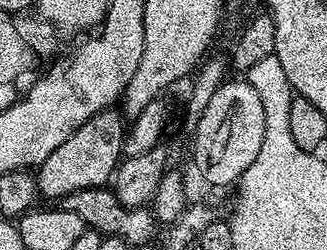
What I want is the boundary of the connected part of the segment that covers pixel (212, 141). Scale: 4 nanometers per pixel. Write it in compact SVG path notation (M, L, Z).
M246 80L231 81L224 81L223 86L213 92L213 100L209 100L205 116L201 116L201 124L197 124L193 135L195 166L211 186L238 183L245 168L257 160L261 140L265 140L265 108L261 104L261 96L253 92Z

